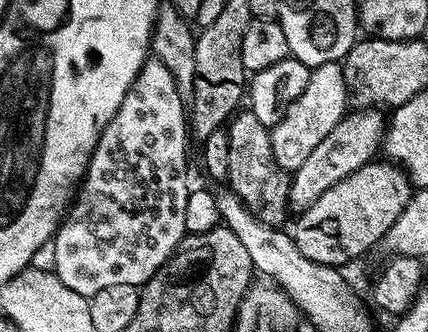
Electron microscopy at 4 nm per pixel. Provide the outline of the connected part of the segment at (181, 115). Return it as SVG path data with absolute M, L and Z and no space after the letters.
M158 59L145 60L140 72L134 78L126 98L122 98L122 106L118 106L118 114L114 114L114 118L110 118L106 130L102 130L94 154L88 163L88 171L84 173L84 179L81 180L79 189L60 227L56 230L54 237L56 277L62 282L66 282L66 286L70 286L70 290L74 290L74 294L89 297L98 294L98 290L102 290L106 286L130 286L131 284L143 286L179 248L181 240L186 235L184 230L186 198L190 191L190 185L188 185L188 140L190 141L190 123L186 115L186 100L180 95L178 86L174 82L174 74L170 74L170 70L166 70L166 66L162 66L162 62Z

